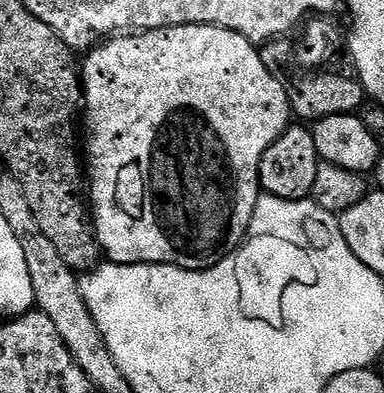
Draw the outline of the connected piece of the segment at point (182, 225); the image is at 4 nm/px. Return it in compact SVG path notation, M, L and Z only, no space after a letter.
M189 25L188 27L166 27L164 31L144 31L142 33L127 33L122 37L111 37L106 41L100 42L98 45L90 48L86 52L83 67L81 63L81 99L85 104L85 119L87 115L87 151L85 147L85 183L89 188L89 214L91 222L95 228L95 240L99 242L99 250L112 263L164 263L170 267L180 267L186 271L208 271L210 267L215 267L226 255L232 254L238 248L239 244L247 238L247 230L251 224L253 217L253 209L257 205L261 194L259 185L259 166L261 165L261 157L265 157L265 149L269 149L269 145L273 145L273 141L277 141L277 137L281 137L283 132L287 130L293 119L293 112L289 105L288 88L281 85L281 81L277 81L277 77L273 77L273 73L269 73L269 69L265 69L265 61L261 61L259 56L260 48L249 42L249 40L220 27L206 27L205 25Z

